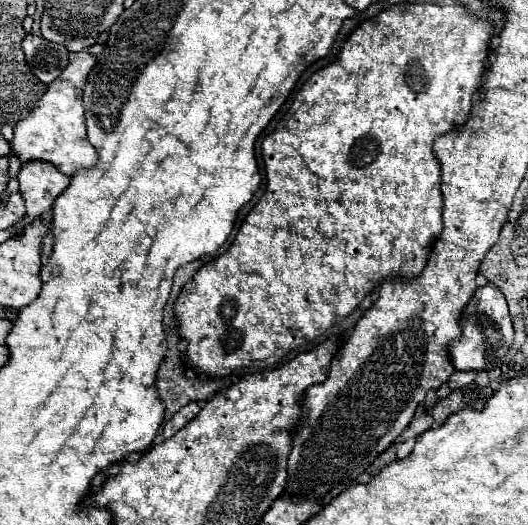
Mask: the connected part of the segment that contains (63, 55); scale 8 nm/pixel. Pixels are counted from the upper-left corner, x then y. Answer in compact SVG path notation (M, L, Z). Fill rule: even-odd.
M27 34L21 42L21 48L25 52L25 60L31 66L31 72L49 86L53 80L59 78L63 68L69 64L69 52L65 46L47 42L41 36Z

